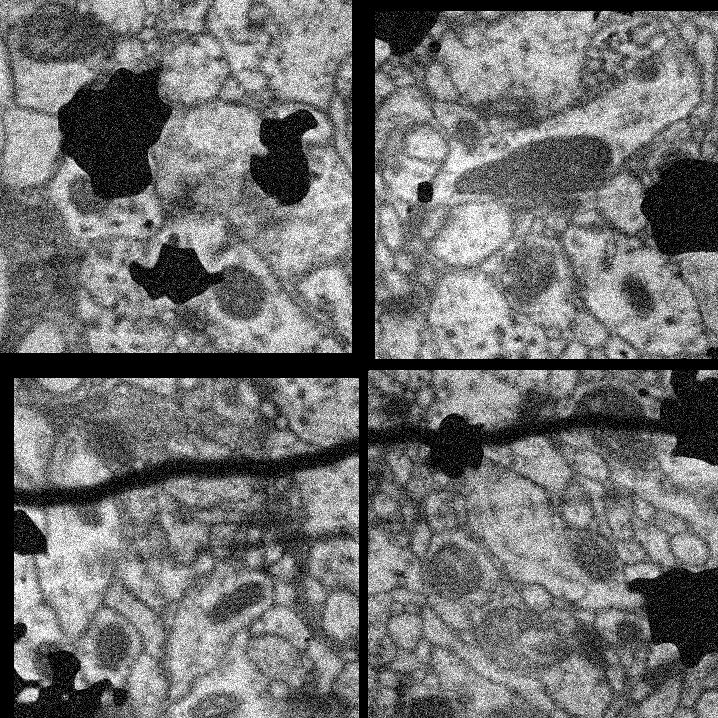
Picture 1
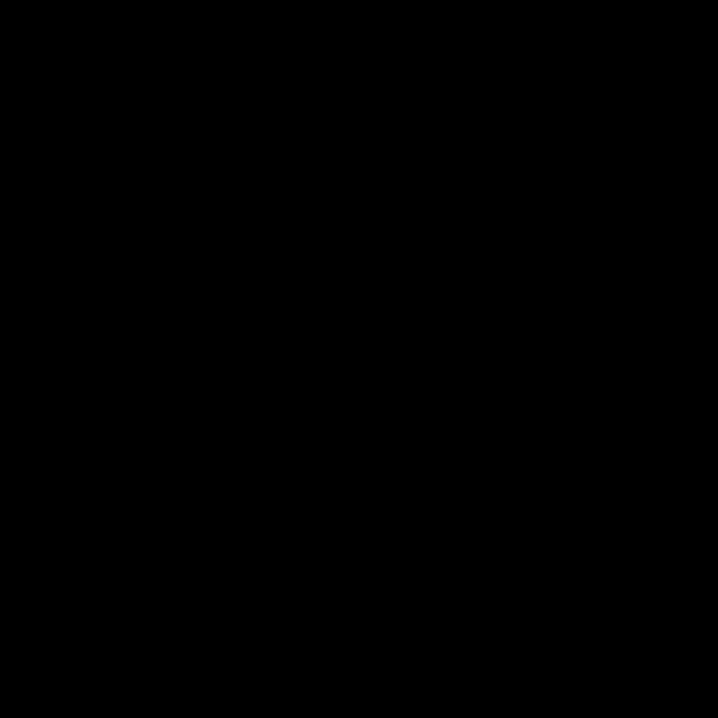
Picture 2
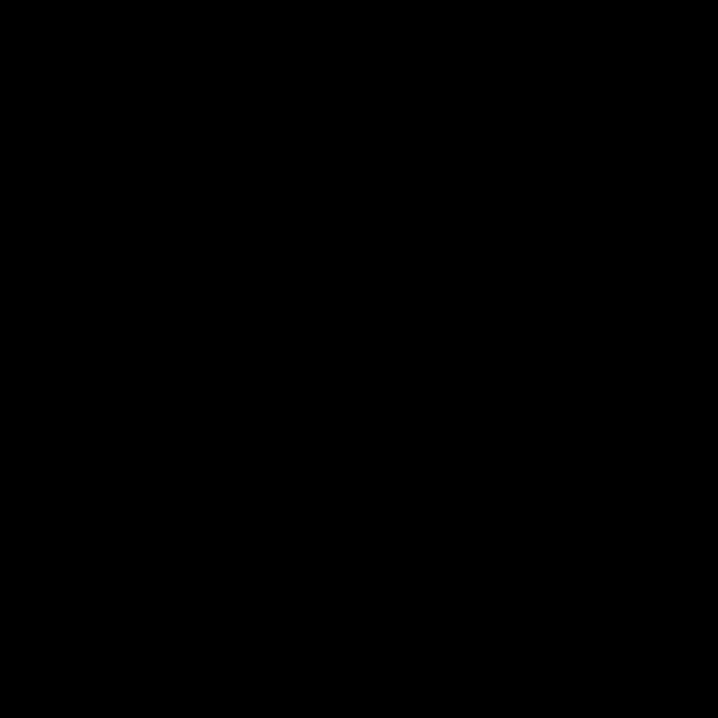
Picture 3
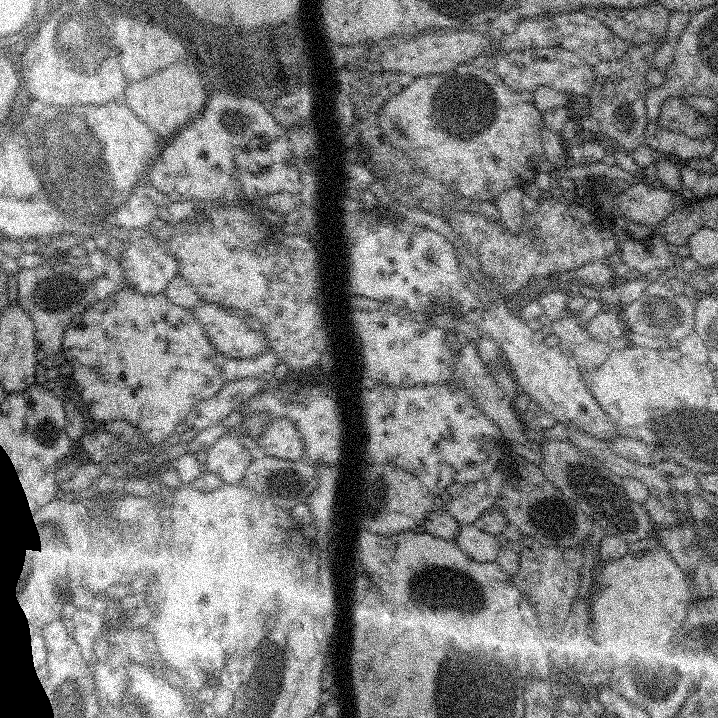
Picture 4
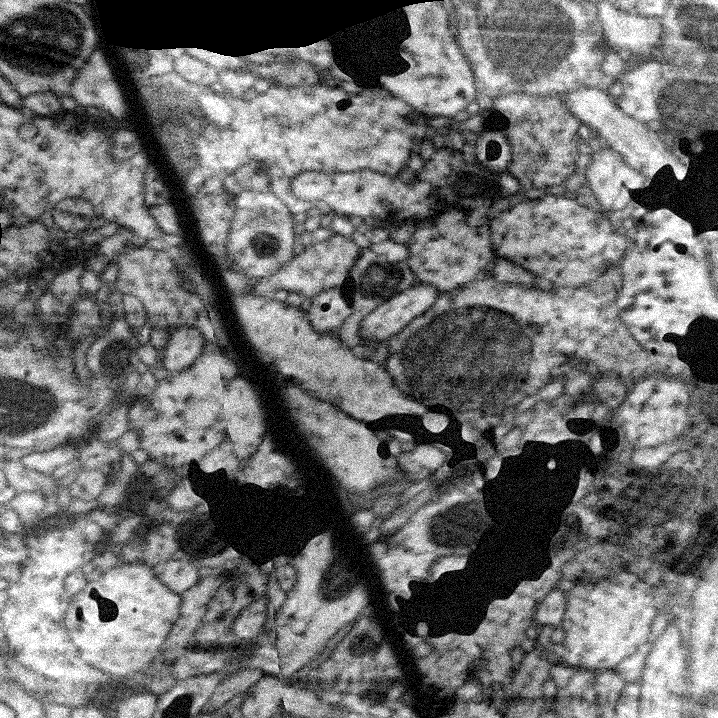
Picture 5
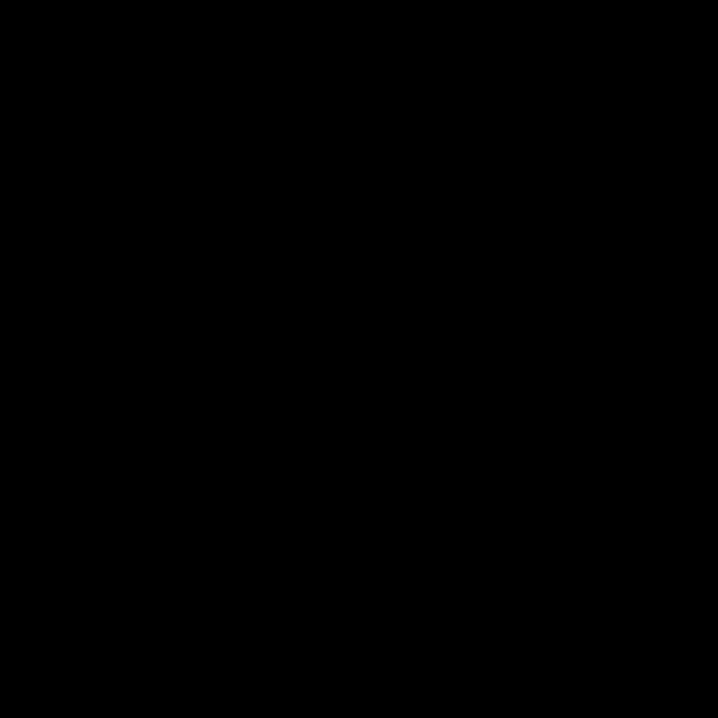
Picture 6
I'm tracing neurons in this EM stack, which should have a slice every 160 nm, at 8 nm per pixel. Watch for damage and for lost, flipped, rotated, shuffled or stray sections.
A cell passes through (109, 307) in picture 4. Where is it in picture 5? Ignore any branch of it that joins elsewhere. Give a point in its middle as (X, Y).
(447, 248)

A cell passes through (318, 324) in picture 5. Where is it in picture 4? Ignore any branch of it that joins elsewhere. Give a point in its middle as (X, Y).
(280, 440)

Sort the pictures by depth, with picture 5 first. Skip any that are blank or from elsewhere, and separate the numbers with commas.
5, 1, 4

